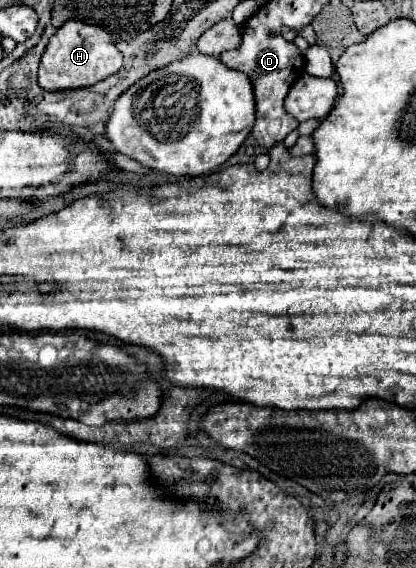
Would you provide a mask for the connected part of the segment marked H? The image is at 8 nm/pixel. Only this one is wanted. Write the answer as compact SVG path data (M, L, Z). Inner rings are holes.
M69 21L55 31L55 35L49 39L45 47L45 53L39 63L39 87L47 91L89 87L117 73L121 63L123 63L123 55L119 53L119 49L115 47L115 43L111 41L105 29L81 21Z

